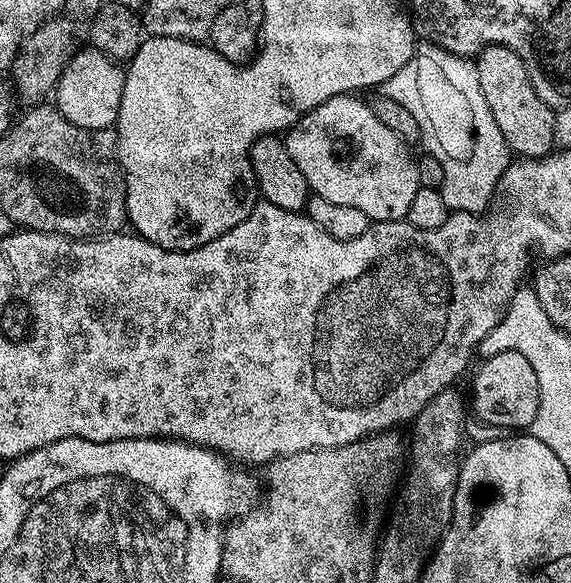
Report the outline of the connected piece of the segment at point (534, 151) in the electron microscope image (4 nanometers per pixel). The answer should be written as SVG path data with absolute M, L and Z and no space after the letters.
M494 43L479 48L474 62L478 85L482 85L482 97L486 105L490 105L490 114L494 116L498 129L502 129L508 148L525 159L540 159L543 155L553 154L554 111L542 101L542 97L538 97L526 73L526 65L522 65L522 57L509 47Z

